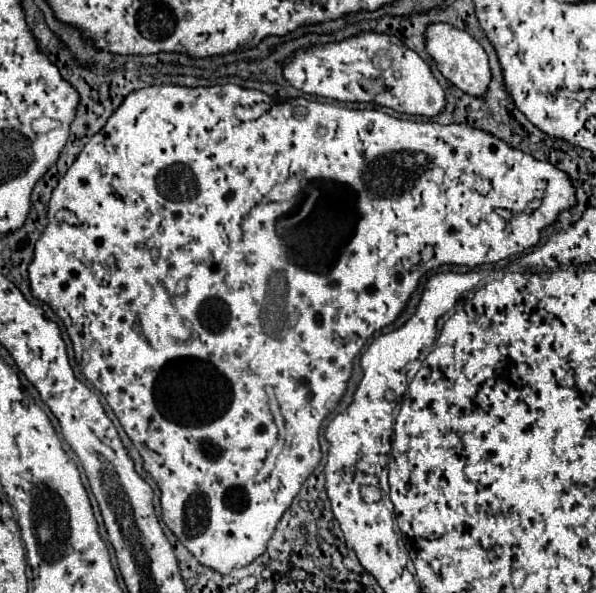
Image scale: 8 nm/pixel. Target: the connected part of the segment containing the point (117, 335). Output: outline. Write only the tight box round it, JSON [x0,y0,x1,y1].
[29,84,577,576]

